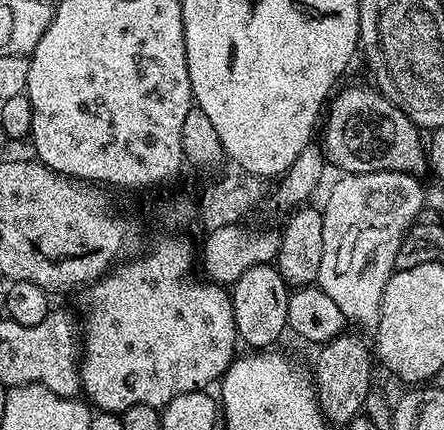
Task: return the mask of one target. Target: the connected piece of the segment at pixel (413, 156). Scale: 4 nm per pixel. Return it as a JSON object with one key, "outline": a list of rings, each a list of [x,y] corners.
{"outline":[[[353,84],[350,88],[345,89],[342,87],[328,101],[327,111],[323,116],[325,137],[320,137],[319,140],[326,161],[332,167],[334,164],[335,167],[342,168],[340,171],[345,174],[354,172],[408,172],[410,174],[421,174],[421,171],[424,173],[427,168],[427,148],[423,143],[423,136],[417,125],[413,124],[411,118],[407,118],[407,114],[403,114],[403,110],[399,110],[393,105],[382,92],[377,91],[376,87],[368,87],[364,88],[361,84]]]}

